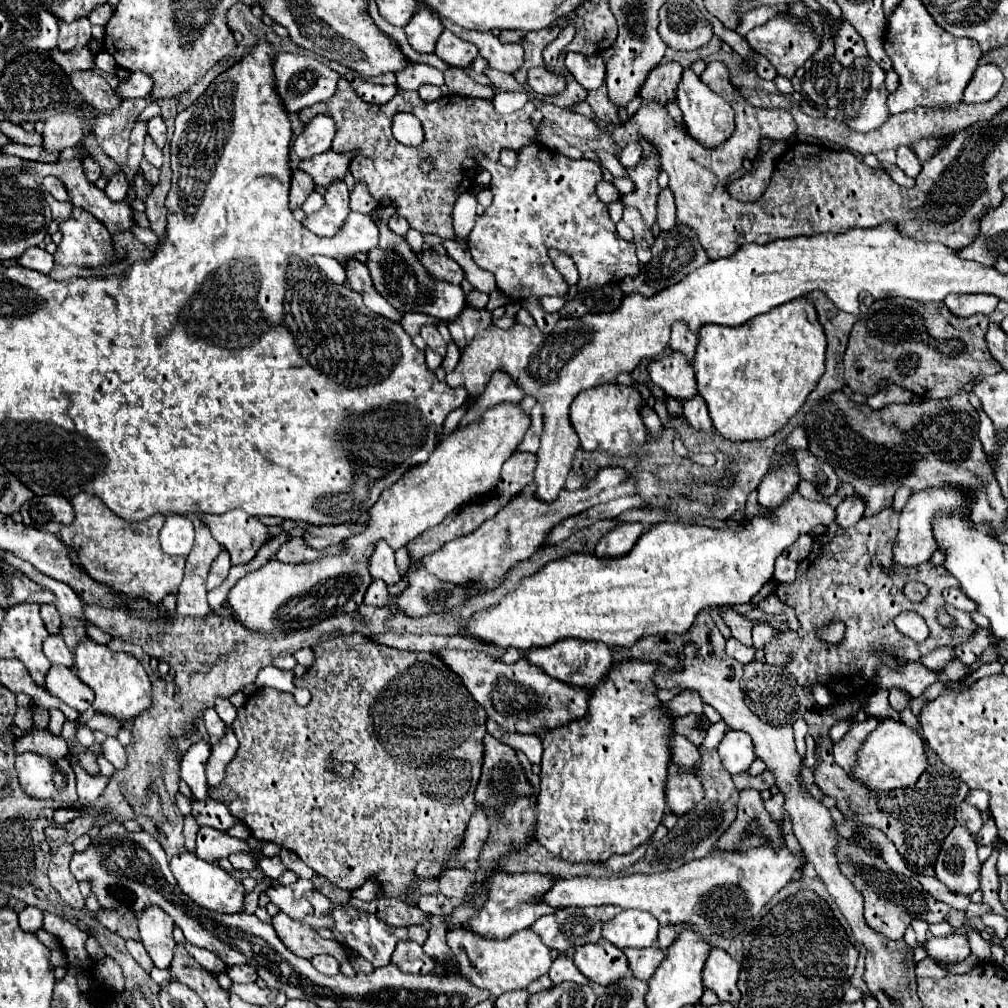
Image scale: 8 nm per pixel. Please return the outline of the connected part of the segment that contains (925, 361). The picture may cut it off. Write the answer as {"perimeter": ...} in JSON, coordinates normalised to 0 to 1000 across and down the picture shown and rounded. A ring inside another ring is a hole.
{"perimeter":[[[902,296],[868,298],[844,327],[836,353],[838,381],[846,389],[868,391],[870,379],[880,375],[916,397],[963,389],[975,375],[993,367],[991,359],[979,347],[979,321],[981,315],[969,312],[961,315],[947,313],[945,323],[934,300],[912,300]]]}

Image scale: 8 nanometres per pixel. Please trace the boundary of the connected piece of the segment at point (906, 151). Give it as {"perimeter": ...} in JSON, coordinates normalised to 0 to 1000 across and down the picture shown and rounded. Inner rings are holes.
{"perimeter":[[[894,145],[890,149],[890,161],[888,161],[896,171],[898,175],[904,175],[908,177],[912,171],[914,171],[914,163],[912,163],[912,157],[908,155],[908,151],[900,145]]]}

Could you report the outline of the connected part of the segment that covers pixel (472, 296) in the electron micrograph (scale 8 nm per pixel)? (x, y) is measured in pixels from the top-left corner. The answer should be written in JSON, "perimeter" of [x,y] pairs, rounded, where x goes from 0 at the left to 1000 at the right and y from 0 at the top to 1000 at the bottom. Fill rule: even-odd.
{"perimeter":[[[467,288],[467,290],[463,292],[463,302],[465,302],[467,306],[477,308],[477,306],[481,306],[481,302],[483,302],[483,292],[479,292],[479,290],[475,290],[475,288]]]}

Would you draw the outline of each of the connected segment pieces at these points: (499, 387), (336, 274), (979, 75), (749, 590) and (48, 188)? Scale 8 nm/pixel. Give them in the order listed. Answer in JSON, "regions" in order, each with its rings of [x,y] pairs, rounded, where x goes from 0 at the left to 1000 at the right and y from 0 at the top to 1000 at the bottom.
{"regions":[[[[491,369],[491,373],[487,373],[477,397],[473,397],[463,407],[463,411],[457,415],[455,425],[461,425],[463,421],[475,417],[475,413],[479,413],[479,409],[483,405],[489,405],[495,401],[515,401],[517,397],[519,397],[519,389],[515,385],[511,385],[511,379],[503,371]]],[[[313,254],[313,260],[324,272],[326,278],[330,278],[332,282],[342,282],[342,268],[334,258],[324,256],[324,254]]],[[[971,63],[969,69],[965,71],[963,81],[957,87],[955,101],[959,103],[969,103],[969,101],[979,101],[983,99],[995,83],[995,71],[987,63]]],[[[787,488],[787,492],[773,504],[773,506],[767,506],[767,508],[757,508],[757,510],[751,510],[751,512],[741,512],[741,520],[735,528],[725,528],[725,526],[715,526],[715,524],[697,524],[697,522],[688,522],[688,520],[674,520],[674,518],[656,518],[656,520],[650,520],[644,528],[638,528],[636,534],[632,536],[630,544],[620,552],[620,554],[614,554],[614,556],[594,556],[586,550],[564,550],[557,556],[551,556],[551,558],[545,558],[543,562],[539,562],[539,565],[535,565],[533,569],[525,571],[525,573],[519,573],[517,575],[517,581],[509,587],[509,589],[503,589],[495,599],[487,601],[485,605],[479,605],[475,609],[471,609],[465,619],[463,619],[463,629],[467,629],[469,633],[475,633],[479,637],[489,637],[493,641],[499,641],[499,643],[515,643],[515,645],[525,645],[525,643],[537,643],[537,641],[545,641],[545,639],[551,639],[559,633],[576,633],[576,635],[596,635],[600,637],[602,641],[606,643],[612,643],[612,641],[618,641],[618,643],[624,643],[626,637],[630,637],[634,631],[644,631],[644,629],[674,629],[674,627],[680,627],[684,625],[684,621],[688,619],[689,611],[693,605],[697,603],[709,603],[709,601],[733,601],[733,599],[739,599],[739,597],[745,597],[745,593],[755,585],[755,581],[767,573],[767,560],[769,560],[769,554],[781,544],[785,542],[793,530],[803,530],[803,526],[811,520],[818,520],[822,522],[824,518],[828,516],[828,506],[818,500],[818,498],[805,498],[805,496],[799,496],[795,494],[791,488]]],[[[47,175],[47,177],[43,177],[41,185],[43,185],[45,190],[49,190],[55,198],[59,198],[59,200],[66,200],[66,198],[68,198],[66,188],[64,188],[64,185],[63,185],[63,181],[61,181],[59,177],[55,177],[55,175]]]]}

